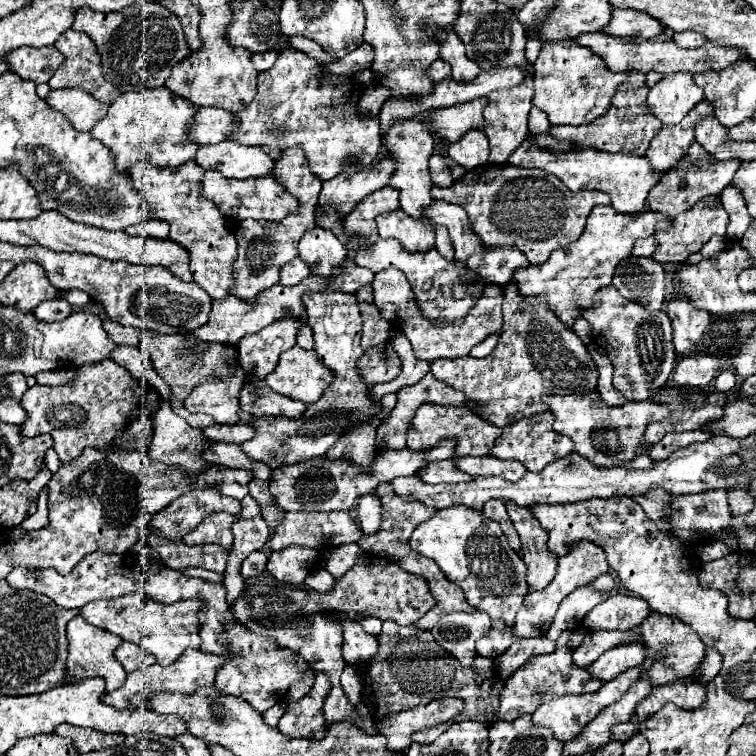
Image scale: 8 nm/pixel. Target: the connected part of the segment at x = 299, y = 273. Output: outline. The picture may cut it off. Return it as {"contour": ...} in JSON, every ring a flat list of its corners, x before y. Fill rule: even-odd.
{"contour":[[300,257,292,259,290,263,286,263,280,271,280,283,282,285,296,285,300,283,304,277,310,275,308,265,304,265,304,261,300,261]]}

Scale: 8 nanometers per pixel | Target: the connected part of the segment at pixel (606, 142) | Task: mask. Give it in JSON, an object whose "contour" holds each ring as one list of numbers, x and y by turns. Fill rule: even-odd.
{"contour":[[644,75,642,77,628,77,618,89,618,93,612,97,608,113,604,117,598,117,592,121,592,125,580,125,580,127,552,127,550,135,556,137,558,141,572,141,572,145,584,147,594,147,600,151,608,153,628,153,628,155,644,155,652,137,658,135,662,123,658,117,636,117,648,113,646,103,632,103,632,95,638,87,644,87]]}

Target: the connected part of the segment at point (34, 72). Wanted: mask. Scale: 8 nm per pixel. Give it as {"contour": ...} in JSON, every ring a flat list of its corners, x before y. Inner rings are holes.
{"contour":[[20,47,6,55,10,71,18,73,22,79,30,79,34,83,48,83,54,71,62,65,64,57,56,47]]}

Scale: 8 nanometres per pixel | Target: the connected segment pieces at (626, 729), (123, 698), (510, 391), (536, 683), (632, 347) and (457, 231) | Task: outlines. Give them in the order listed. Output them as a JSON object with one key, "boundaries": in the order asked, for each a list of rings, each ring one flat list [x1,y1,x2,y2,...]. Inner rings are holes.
{"boundaries":[[[628,721,628,723,620,723,612,727,612,741,628,741,632,735,636,735,636,721]],[[186,649,174,665,162,667,162,665,154,663,148,669,138,669,134,673,128,673,126,683,120,689,116,689,116,691,104,693,102,701,112,705,118,711,122,711,122,709,134,711,136,707,134,707,134,703,130,703,130,699,134,695,148,697,150,693,162,693,162,691,164,693,194,693,194,689,200,689,202,685,210,685,214,675,216,675,216,671,222,665,224,665,224,657,220,657,220,655,212,655,212,653,204,653,204,651,196,651,196,649]],[[508,283,504,287,502,309,504,309,504,327,500,333,500,341,488,357,484,357,484,359,476,359,470,355,456,357,456,359,440,357,440,359,432,361,432,367,430,367,432,375,438,381,444,381,446,385,450,385,466,395,466,405,478,417,484,417,488,423,492,423,496,427,508,427,520,419,528,419,528,417,548,411,548,405,542,403,542,399,548,395,564,395,564,393,580,395,580,393,596,391,598,369,596,369,596,363,592,361,586,345,580,341,580,337,572,329,560,325,556,315,548,309,548,305,542,305,536,301,520,305,516,285]],[[576,631,562,633,556,641,556,651,550,655,532,655,524,667,520,667,508,681,504,681,504,689,500,693,500,709,498,709,498,719,500,721,512,721,524,713,534,713,536,707,546,701,566,695,566,693,594,693,601,686,600,681,592,679,584,669,576,669,572,665,572,647,570,647,570,637]],[[604,287,596,293,592,309,586,309,582,317,592,325,594,343,608,353,614,365,614,387,628,401,648,399,654,389,666,385,676,365,676,351,672,345,670,319,664,311,652,313,624,299,614,287]],[[434,201,426,213,436,225,444,225,448,229,456,251,456,261,466,263,472,253,488,251,488,247,482,245,482,241,472,233,472,225,468,225,468,215,460,205]]]}

